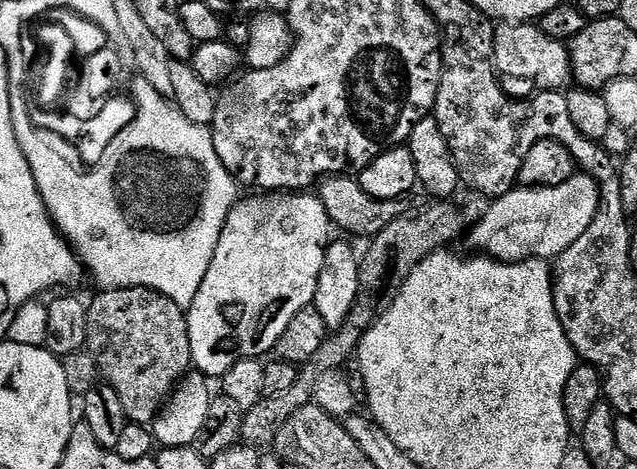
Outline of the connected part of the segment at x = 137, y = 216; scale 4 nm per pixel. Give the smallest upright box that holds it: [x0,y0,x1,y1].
[36,88,239,309]

